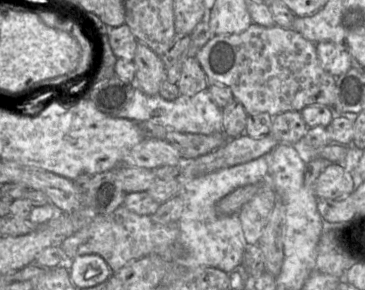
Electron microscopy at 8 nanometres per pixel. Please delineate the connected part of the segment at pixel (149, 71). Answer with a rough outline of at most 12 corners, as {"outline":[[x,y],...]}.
{"outline":[[137,45],[134,85],[158,94],[166,80],[162,58]]}

